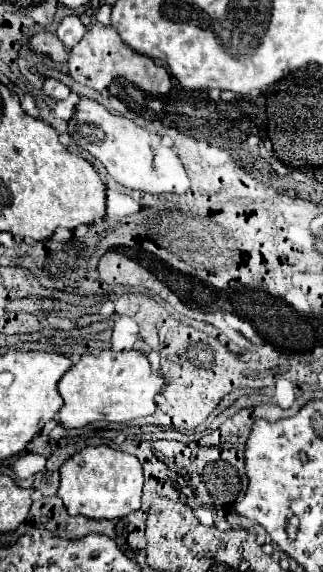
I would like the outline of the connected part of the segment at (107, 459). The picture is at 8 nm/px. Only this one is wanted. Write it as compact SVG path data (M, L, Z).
M105 444L87 446L73 454L61 466L61 486L59 496L69 514L83 514L87 518L123 518L141 506L143 470L141 462L133 454L113 450Z

